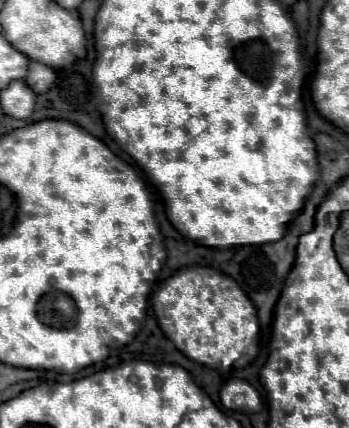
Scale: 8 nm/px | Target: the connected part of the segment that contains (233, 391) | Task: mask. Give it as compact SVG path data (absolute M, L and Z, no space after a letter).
M228 380L220 390L220 400L228 410L258 412L262 408L256 388L252 388L246 380Z

